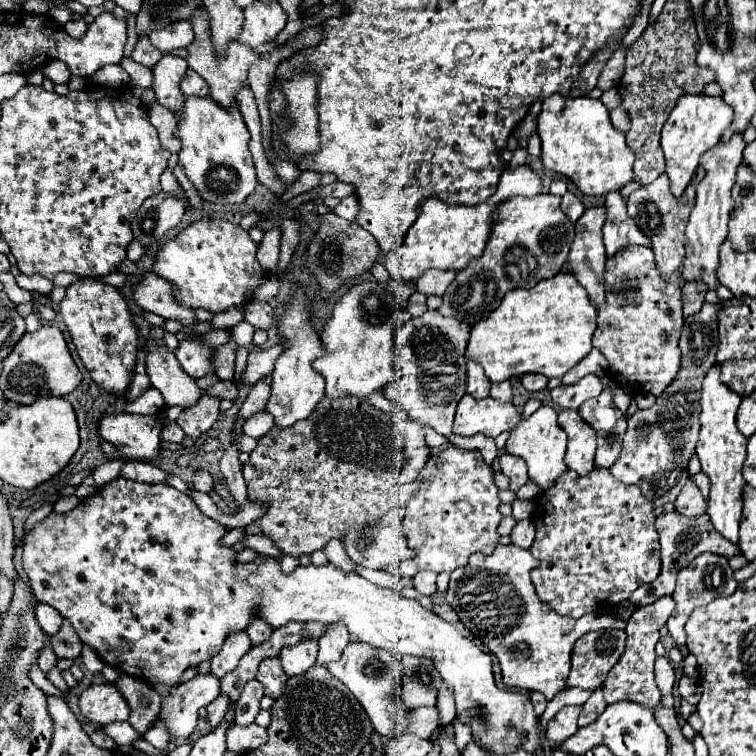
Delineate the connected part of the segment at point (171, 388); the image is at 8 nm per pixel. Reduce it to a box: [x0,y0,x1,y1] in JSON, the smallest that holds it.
[143,336,201,408]

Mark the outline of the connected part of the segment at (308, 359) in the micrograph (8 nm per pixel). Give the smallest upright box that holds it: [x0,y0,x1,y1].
[265,286,325,428]

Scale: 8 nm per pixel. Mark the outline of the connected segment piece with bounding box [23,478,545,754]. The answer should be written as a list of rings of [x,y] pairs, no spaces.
[[[115,478],[97,488],[91,498],[81,500],[71,512],[51,512],[43,522],[37,522],[33,530],[25,532],[23,570],[31,580],[37,600],[53,606],[63,618],[67,618],[77,636],[89,644],[107,666],[155,684],[159,694],[177,686],[179,676],[187,668],[195,668],[213,658],[231,632],[247,630],[253,616],[261,616],[261,620],[273,630],[293,620],[317,620],[325,624],[343,622],[353,640],[387,648],[399,658],[413,654],[435,660],[443,682],[455,690],[457,716],[471,726],[473,736],[481,740],[481,746],[487,752],[509,754],[511,740],[515,746],[521,744],[527,752],[545,746],[539,732],[539,718],[533,714],[529,696],[499,690],[495,686],[489,654],[469,638],[461,636],[455,626],[425,610],[417,600],[401,595],[405,584],[405,561],[383,570],[368,568],[368,572],[349,574],[327,562],[323,566],[297,566],[291,574],[285,574],[275,558],[257,558],[247,564],[237,562],[237,552],[231,546],[221,544],[225,532],[225,526],[203,516],[191,498],[167,484],[137,484],[125,478]]]

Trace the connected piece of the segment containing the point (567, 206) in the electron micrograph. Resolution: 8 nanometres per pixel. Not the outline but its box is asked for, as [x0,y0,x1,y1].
[561,192,585,222]

